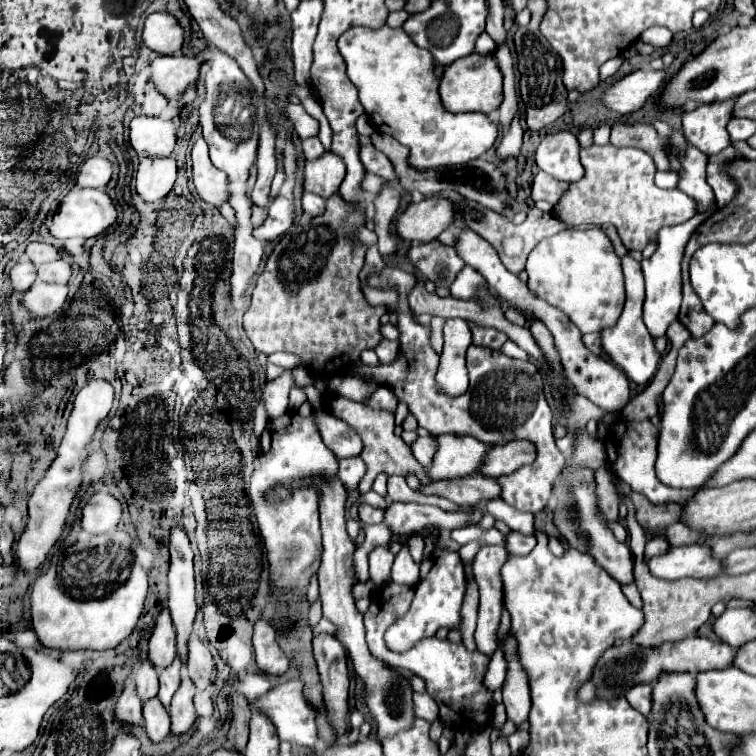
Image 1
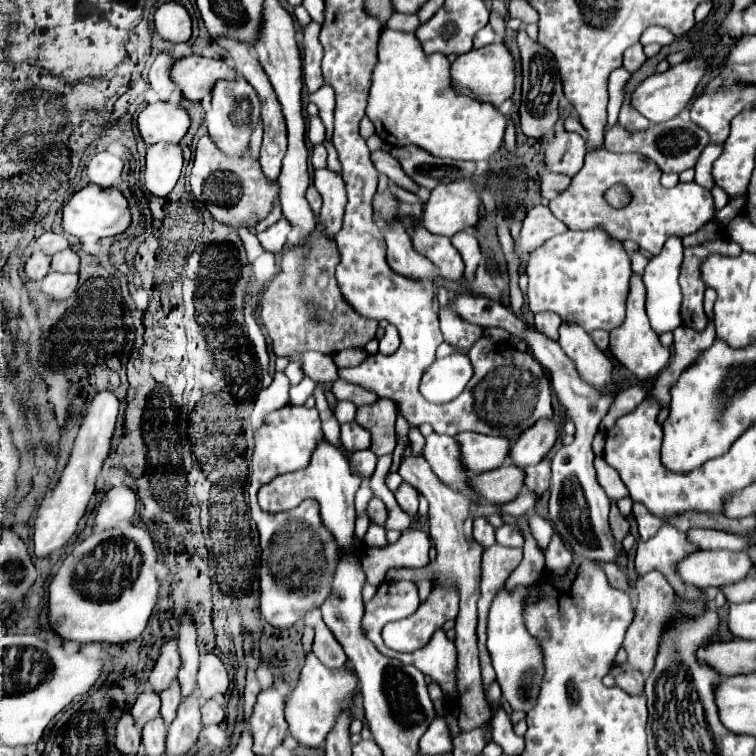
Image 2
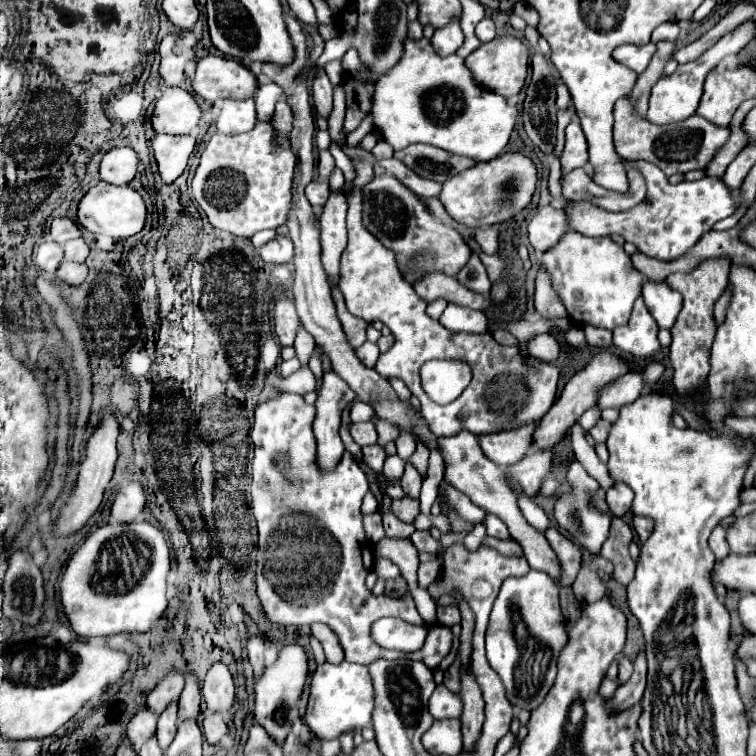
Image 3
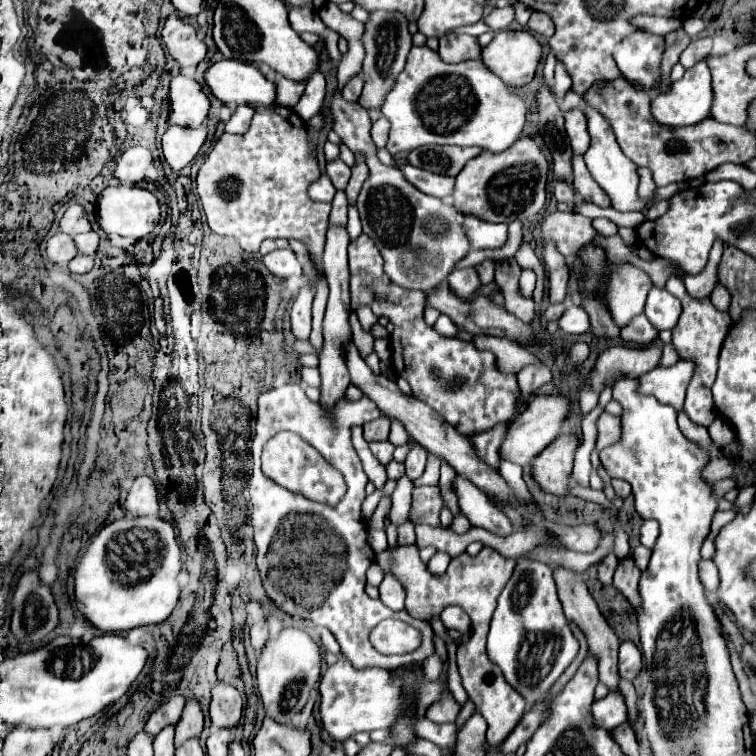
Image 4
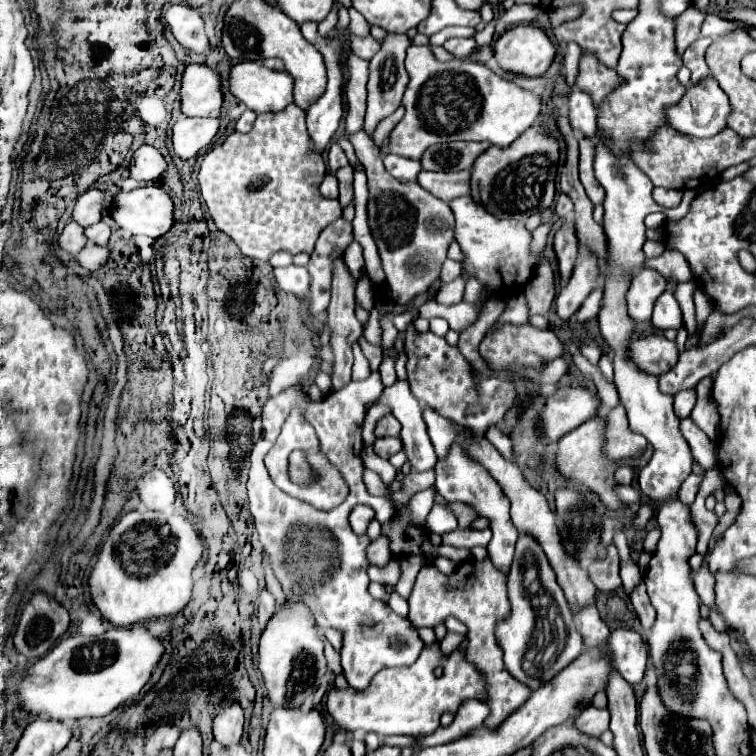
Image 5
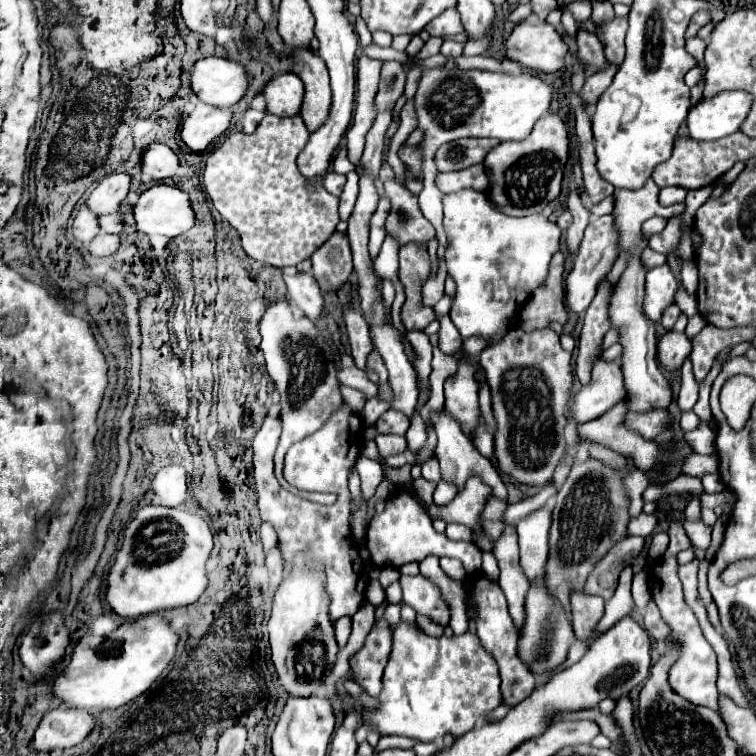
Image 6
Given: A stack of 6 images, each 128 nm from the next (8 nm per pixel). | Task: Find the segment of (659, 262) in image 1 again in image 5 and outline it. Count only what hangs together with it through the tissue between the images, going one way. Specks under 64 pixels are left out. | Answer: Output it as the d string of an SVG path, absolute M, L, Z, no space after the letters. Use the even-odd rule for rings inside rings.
M666 290L656 306L654 306L654 314L652 314L652 324L660 330L668 330L668 328L682 328L682 312L680 312L680 306L674 298L674 294L670 290Z

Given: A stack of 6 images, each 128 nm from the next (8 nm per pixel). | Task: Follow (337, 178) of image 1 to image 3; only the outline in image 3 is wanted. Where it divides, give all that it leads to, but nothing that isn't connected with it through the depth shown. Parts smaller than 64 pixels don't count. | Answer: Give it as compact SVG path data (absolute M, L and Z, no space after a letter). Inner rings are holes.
M332 192L320 216L322 264L332 288L336 288L340 280L340 256L346 244L346 208L344 194Z

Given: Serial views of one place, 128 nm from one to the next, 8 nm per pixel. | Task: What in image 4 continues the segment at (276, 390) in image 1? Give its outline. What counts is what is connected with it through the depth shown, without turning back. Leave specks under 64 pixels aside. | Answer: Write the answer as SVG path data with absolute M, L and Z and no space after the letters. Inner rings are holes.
M306 282L300 288L298 298L292 304L292 332L296 338L304 340L310 336L310 322L312 322L312 300L314 300L314 286L310 282Z

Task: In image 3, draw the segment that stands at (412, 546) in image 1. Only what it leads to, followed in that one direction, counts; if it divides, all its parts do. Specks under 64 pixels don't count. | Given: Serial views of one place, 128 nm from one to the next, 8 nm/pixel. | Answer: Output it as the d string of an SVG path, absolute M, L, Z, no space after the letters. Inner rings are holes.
M416 530L412 536L410 536L410 540L412 540L412 544L418 548L418 550L426 550L426 552L432 552L432 554L440 554L440 552L444 552L448 546L452 546L452 544L456 544L456 542L462 542L464 540L464 532L460 532L460 536L456 536L456 534L444 534L438 542L430 536L430 532L428 530Z

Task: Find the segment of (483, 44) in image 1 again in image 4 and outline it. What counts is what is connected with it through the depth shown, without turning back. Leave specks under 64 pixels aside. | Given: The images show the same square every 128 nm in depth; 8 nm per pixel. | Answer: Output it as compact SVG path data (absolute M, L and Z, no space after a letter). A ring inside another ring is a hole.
M480 20L480 22L476 22L476 24L472 24L472 26L464 26L464 28L456 28L456 34L470 34L470 36L480 36L480 34L484 34L484 32L488 32L490 28Z

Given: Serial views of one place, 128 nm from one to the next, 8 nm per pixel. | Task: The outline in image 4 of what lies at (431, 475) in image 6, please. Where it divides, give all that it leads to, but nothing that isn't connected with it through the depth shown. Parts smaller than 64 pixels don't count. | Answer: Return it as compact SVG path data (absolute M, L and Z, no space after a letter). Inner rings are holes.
M408 440L408 446L410 446L410 452L408 452L408 458L404 462L406 464L406 476L410 480L416 480L418 476L422 476L426 460L430 454L420 444L414 444L414 440Z

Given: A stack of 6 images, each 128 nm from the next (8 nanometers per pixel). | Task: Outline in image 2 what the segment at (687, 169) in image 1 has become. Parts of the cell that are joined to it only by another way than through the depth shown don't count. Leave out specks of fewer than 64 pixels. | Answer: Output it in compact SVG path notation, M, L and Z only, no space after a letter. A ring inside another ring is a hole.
M708 144L702 152L702 156L698 158L698 164L696 164L696 182L700 186L706 186L706 188L712 188L714 186L714 180L712 180L712 164L716 160L716 156L720 156L720 148L722 144Z

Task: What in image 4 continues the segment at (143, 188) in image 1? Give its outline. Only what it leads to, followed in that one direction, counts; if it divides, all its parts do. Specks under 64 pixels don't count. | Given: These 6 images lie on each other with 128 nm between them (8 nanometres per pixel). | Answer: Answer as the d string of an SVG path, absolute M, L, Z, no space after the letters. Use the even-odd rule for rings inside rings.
M170 126L166 134L162 136L162 152L166 162L174 172L180 172L202 148L206 142L208 128L180 128L180 126Z

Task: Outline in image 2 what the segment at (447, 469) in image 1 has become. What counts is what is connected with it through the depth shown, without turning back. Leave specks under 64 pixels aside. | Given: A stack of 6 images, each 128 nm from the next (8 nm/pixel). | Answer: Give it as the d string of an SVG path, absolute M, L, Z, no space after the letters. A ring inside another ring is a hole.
M462 432L456 440L462 448L462 464L474 474L502 466L512 446L512 440L506 436L484 436L478 432Z

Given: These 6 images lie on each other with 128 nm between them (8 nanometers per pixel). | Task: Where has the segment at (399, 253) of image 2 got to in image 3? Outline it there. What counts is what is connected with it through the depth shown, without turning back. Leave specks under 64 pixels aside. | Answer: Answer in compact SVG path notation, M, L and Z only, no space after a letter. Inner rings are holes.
M432 272L432 274L424 276L422 280L418 280L414 284L414 290L416 290L416 294L420 298L428 300L428 304L442 298L442 300L446 300L450 304L466 306L466 308L480 310L480 312L486 312L492 306L490 298L464 288L456 278L444 276L442 272Z

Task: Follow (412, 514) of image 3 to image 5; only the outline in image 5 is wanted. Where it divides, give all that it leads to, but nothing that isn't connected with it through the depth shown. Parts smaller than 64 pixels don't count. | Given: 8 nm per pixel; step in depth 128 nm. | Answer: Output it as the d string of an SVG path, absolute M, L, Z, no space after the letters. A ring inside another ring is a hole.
M452 504L452 508L454 508L454 512L456 512L456 518L458 518L458 524L460 524L460 528L468 528L478 516L476 516L476 512L472 512L472 508L470 508L470 504Z

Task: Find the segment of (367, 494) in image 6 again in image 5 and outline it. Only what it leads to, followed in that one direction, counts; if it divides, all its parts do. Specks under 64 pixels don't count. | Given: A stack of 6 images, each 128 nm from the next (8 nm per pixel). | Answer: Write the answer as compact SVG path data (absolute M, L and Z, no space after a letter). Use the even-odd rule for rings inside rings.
M364 470L364 484L368 488L370 494L376 494L376 496L386 496L389 493L398 491L401 487L401 482L393 481L391 485L387 486L380 480L380 476L372 470ZM434 504L430 514L426 516L426 526L430 528L430 532L446 534L446 532L458 528L458 520L456 520L450 504Z

